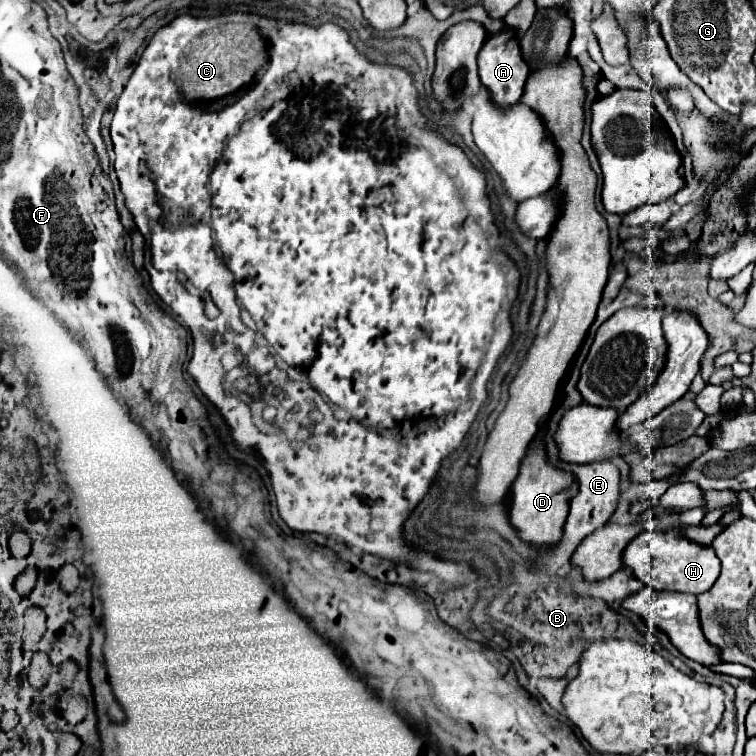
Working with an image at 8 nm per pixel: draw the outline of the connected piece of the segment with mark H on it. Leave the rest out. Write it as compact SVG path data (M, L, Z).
M643 531L623 549L623 567L655 591L679 591L699 595L713 587L719 577L719 559L711 547L693 545L677 531Z

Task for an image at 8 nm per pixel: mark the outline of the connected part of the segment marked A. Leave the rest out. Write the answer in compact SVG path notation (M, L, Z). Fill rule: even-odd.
M505 29L505 31L497 33L497 35L491 35L485 41L483 49L479 51L479 79L481 79L483 87L489 89L491 101L497 107L507 109L507 107L513 107L515 103L519 103L525 81L527 81L527 75L529 75L529 69L527 69L527 65L525 65L525 61L521 57L519 41L517 41L517 37L513 37L513 33L509 33Z

